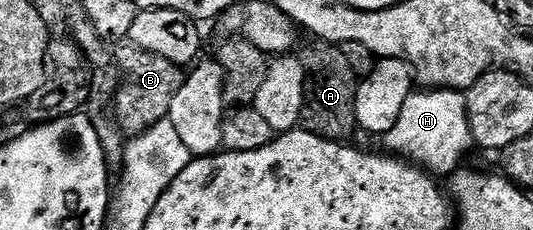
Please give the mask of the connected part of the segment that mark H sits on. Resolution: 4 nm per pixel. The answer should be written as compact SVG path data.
M415 90L410 93L396 126L384 133L385 151L405 158L426 169L431 174L459 171L462 159L475 147L472 130L468 126L466 93L462 90Z

